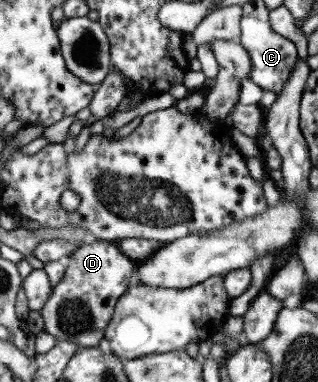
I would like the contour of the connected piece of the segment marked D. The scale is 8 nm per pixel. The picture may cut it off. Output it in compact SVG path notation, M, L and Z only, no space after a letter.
M89 238L68 257L61 279L39 311L44 331L77 347L98 347L115 304L132 281L135 262L123 256L116 242Z

